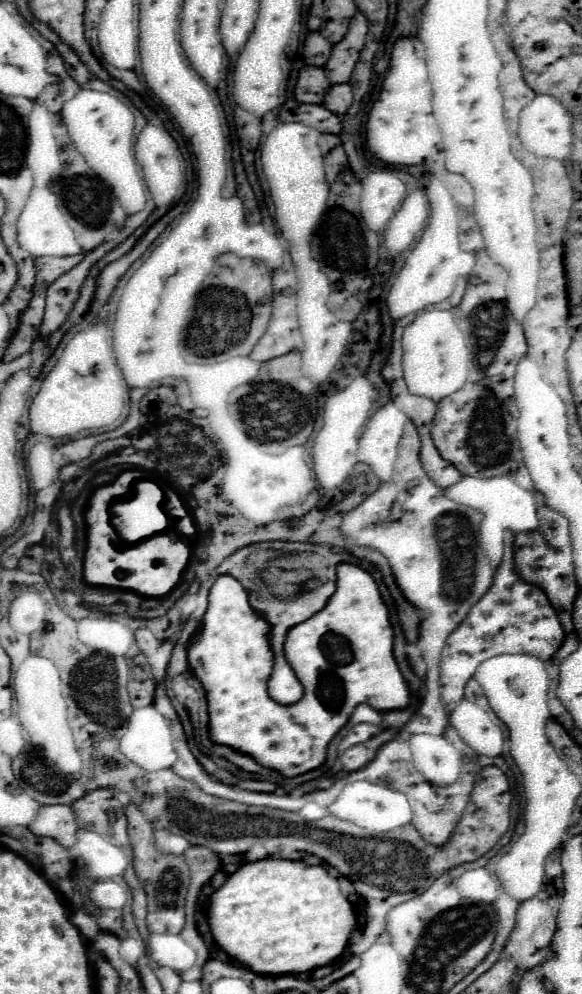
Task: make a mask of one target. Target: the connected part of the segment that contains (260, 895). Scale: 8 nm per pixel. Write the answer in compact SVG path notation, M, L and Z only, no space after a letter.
M260 859L244 863L210 897L208 925L214 941L258 975L298 975L334 961L356 927L350 901L322 865Z

